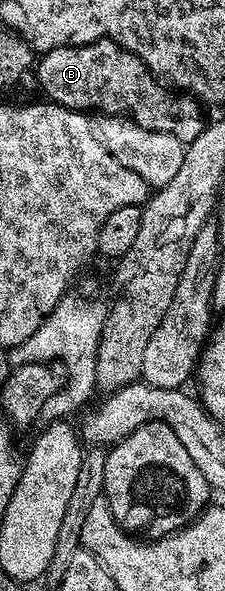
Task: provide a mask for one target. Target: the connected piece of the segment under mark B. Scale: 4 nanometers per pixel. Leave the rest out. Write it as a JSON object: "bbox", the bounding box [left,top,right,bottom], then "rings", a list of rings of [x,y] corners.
{"bbox":[34,39,205,145],"rings":[[[98,39],[95,43],[86,43],[80,47],[58,47],[52,51],[42,52],[34,64],[34,75],[40,89],[47,94],[44,96],[50,102],[84,113],[99,111],[98,113],[103,115],[121,115],[150,131],[169,133],[184,145],[191,143],[193,137],[197,137],[197,133],[201,133],[205,126],[204,108],[199,100],[192,99],[190,95],[180,93],[156,79],[155,74],[138,57],[111,39]]]}

